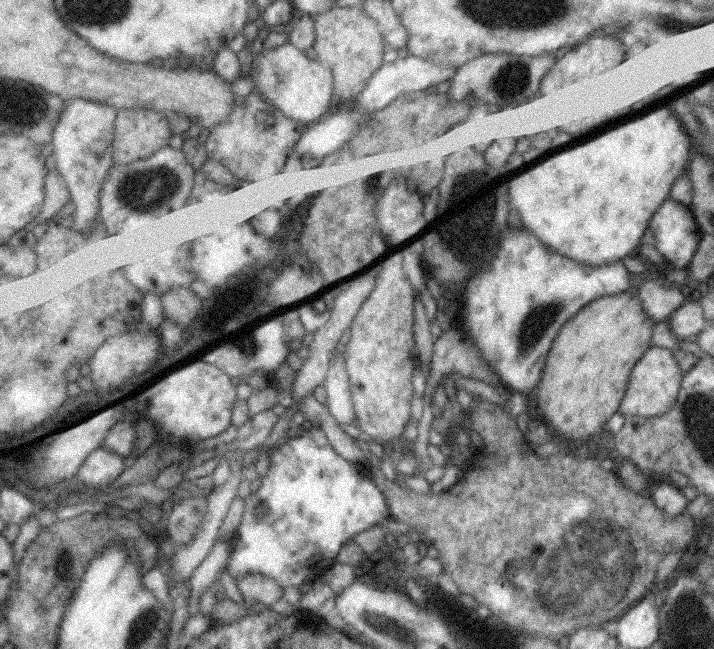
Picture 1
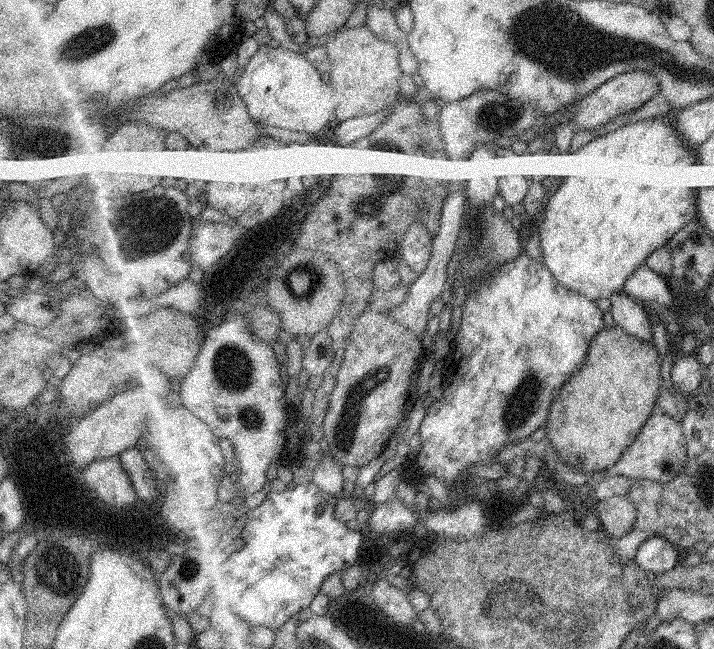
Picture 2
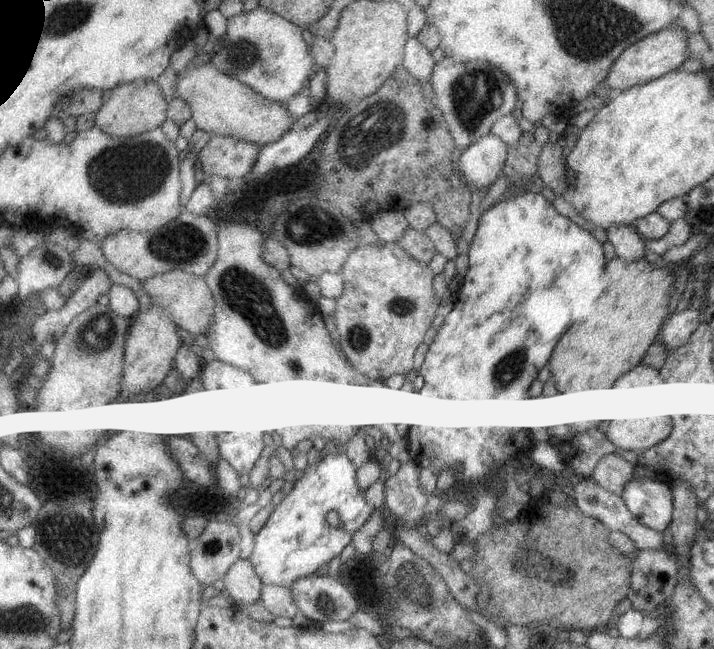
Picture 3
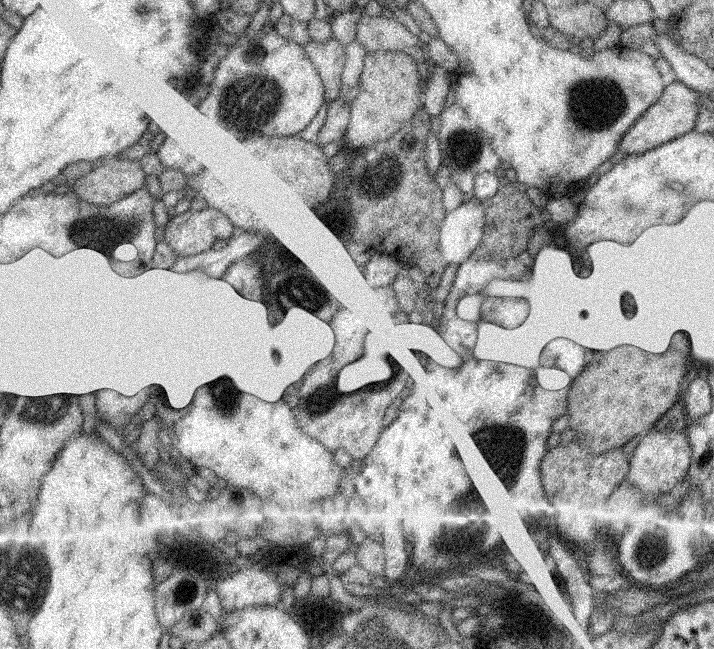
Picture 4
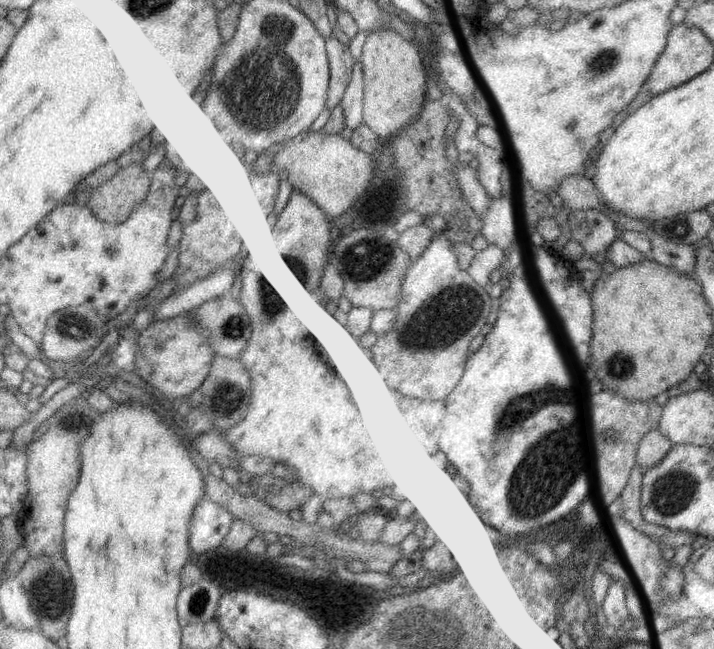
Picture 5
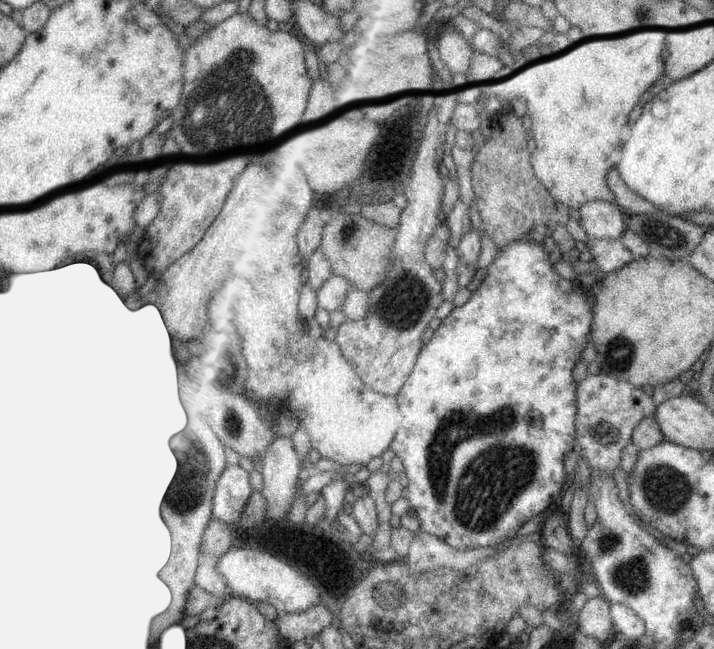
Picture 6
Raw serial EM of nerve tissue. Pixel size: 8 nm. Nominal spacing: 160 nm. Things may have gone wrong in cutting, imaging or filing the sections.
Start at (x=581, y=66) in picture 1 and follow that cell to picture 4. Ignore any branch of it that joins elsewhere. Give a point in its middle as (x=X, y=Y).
(x=676, y=113)

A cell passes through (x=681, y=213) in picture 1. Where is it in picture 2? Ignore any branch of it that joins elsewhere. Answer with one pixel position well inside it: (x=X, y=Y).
(x=643, y=284)

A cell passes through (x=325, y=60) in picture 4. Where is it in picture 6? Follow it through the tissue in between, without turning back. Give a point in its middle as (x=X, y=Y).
(x=321, y=99)

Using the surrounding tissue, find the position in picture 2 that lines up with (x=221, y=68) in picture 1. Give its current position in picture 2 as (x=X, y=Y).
(x=224, y=87)

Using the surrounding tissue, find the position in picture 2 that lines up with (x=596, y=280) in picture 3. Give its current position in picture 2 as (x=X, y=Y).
(x=589, y=331)

